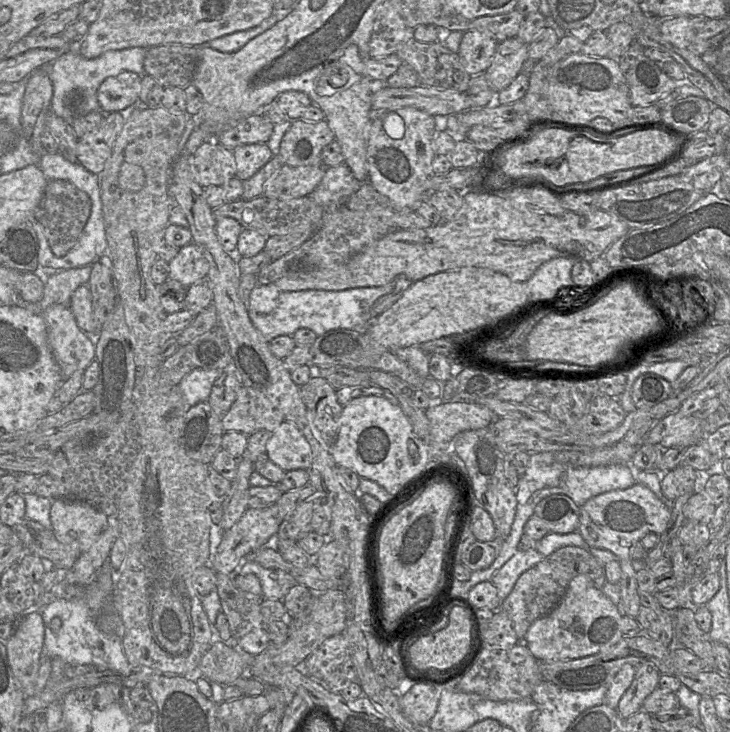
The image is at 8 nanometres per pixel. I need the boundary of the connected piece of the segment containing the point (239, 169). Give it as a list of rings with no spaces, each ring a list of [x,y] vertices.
[[[266,143],[242,145],[233,150],[236,162],[235,177],[241,181],[255,175],[274,155]]]

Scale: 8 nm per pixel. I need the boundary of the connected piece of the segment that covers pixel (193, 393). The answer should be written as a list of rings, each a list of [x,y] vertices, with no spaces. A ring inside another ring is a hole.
[[[194,369],[181,380],[179,389],[190,407],[209,399],[212,386],[221,375],[219,369]]]

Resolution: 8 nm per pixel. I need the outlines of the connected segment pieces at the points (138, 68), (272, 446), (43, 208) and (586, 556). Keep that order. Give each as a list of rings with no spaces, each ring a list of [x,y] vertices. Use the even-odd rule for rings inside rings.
[[[134,47],[122,50],[109,50],[94,59],[83,58],[77,51],[70,50],[43,68],[53,85],[50,111],[67,122],[85,116],[93,111],[101,111],[97,92],[102,82],[122,71],[134,72],[140,76],[144,71],[144,59],[147,48]]]
[[[283,421],[266,444],[269,459],[285,472],[309,470],[312,463],[311,447],[300,429],[292,422]]]
[[[68,180],[49,181],[33,214],[43,227],[49,247],[57,257],[63,257],[77,243],[91,213],[91,200],[86,192]]]
[[[564,546],[545,557],[552,563],[558,563],[576,574],[587,576],[598,589],[602,590],[607,582],[604,565],[594,558],[588,550],[576,546]]]

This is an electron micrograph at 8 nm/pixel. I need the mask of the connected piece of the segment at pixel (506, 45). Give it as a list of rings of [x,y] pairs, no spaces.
[[[517,37],[498,43],[491,63],[485,71],[486,79],[496,94],[515,79],[527,58],[528,44]]]

